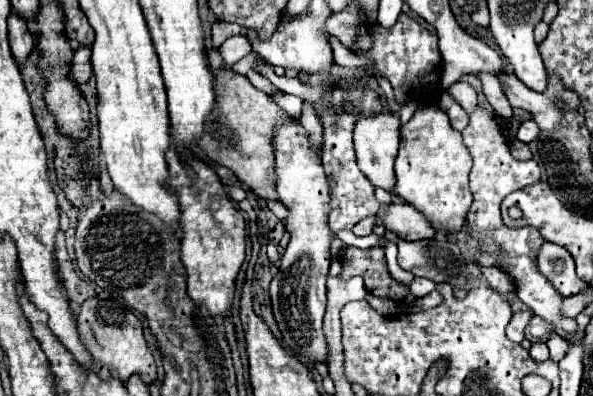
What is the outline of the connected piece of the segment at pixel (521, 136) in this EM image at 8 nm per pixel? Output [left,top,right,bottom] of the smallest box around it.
[516,120,540,142]

